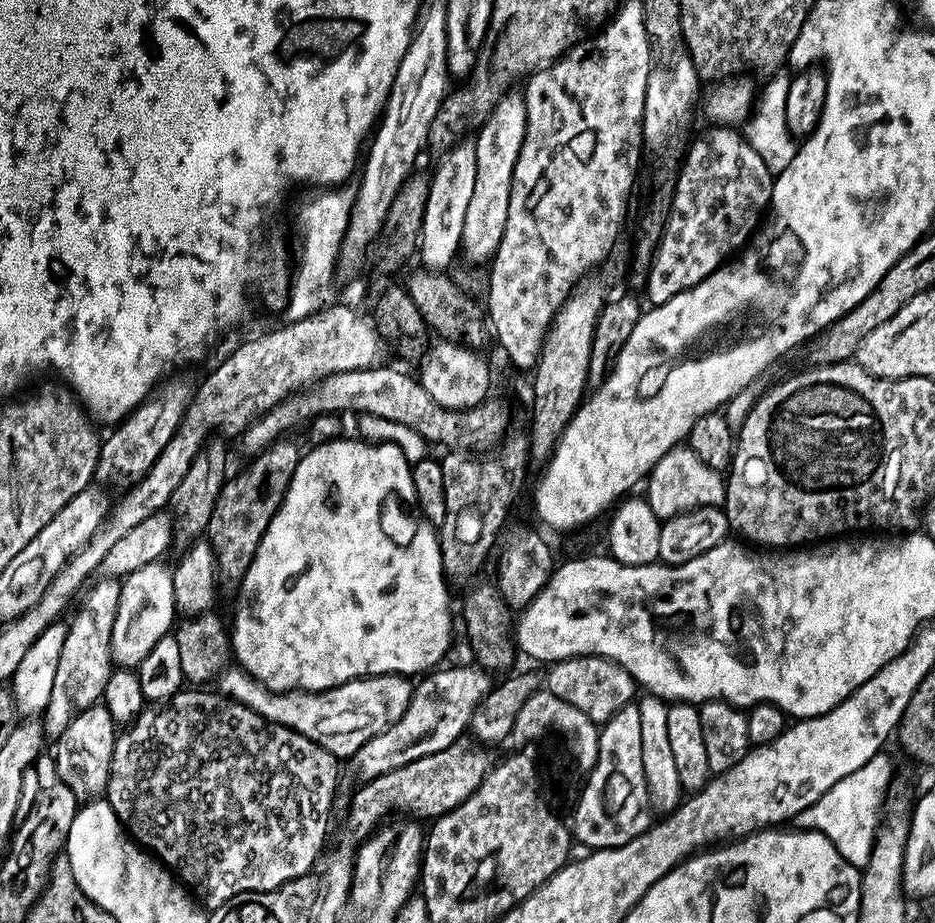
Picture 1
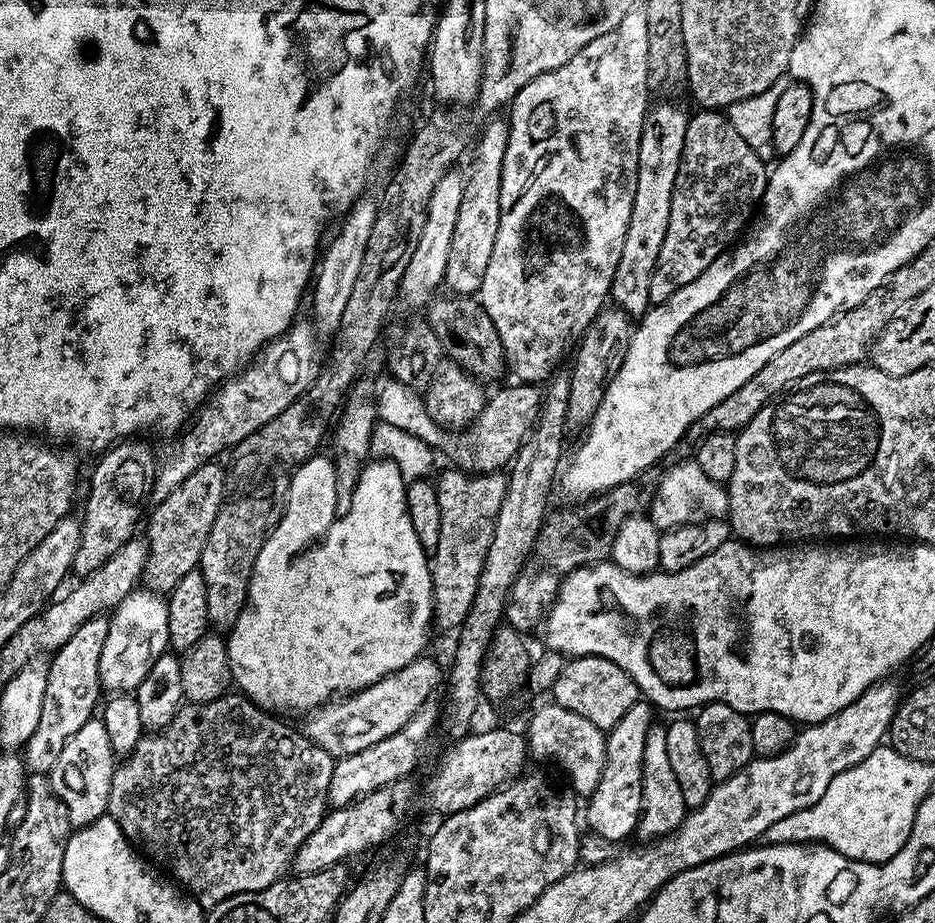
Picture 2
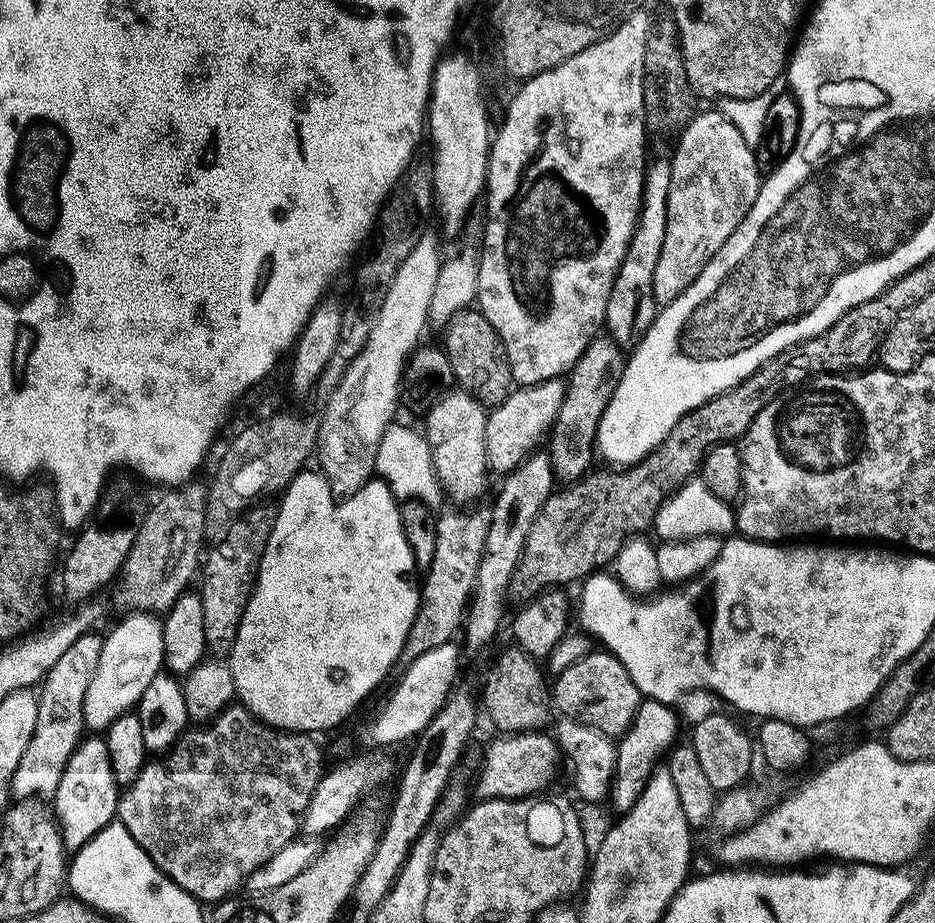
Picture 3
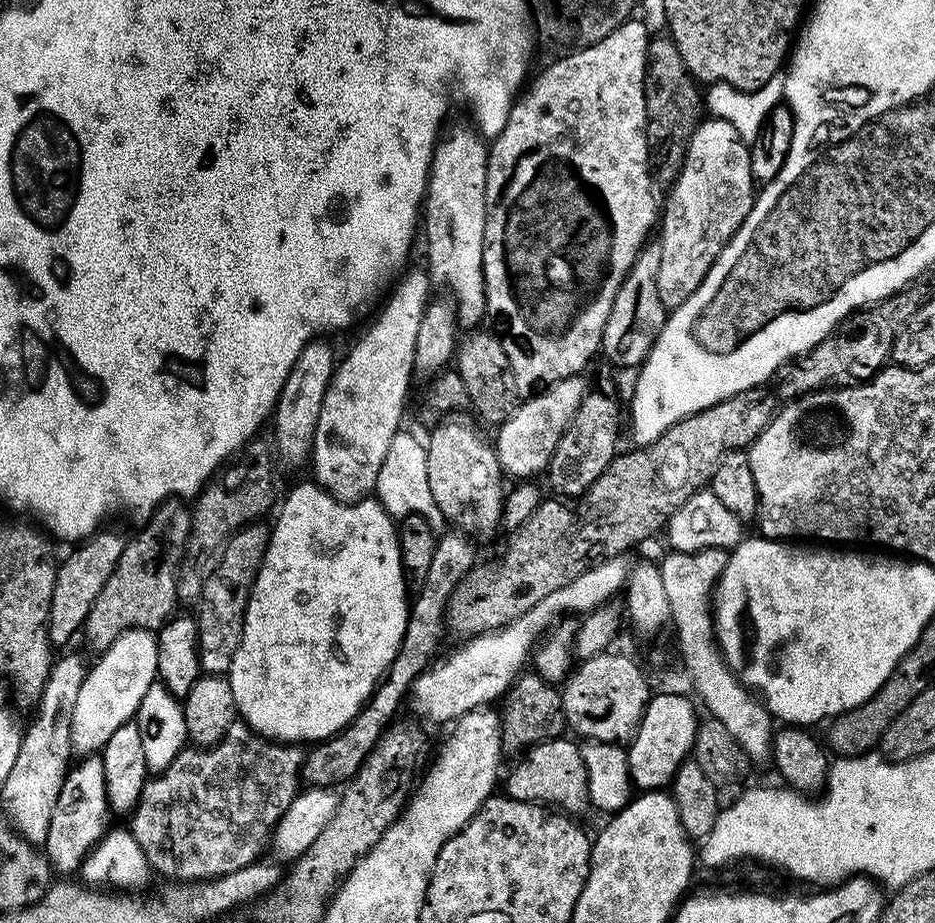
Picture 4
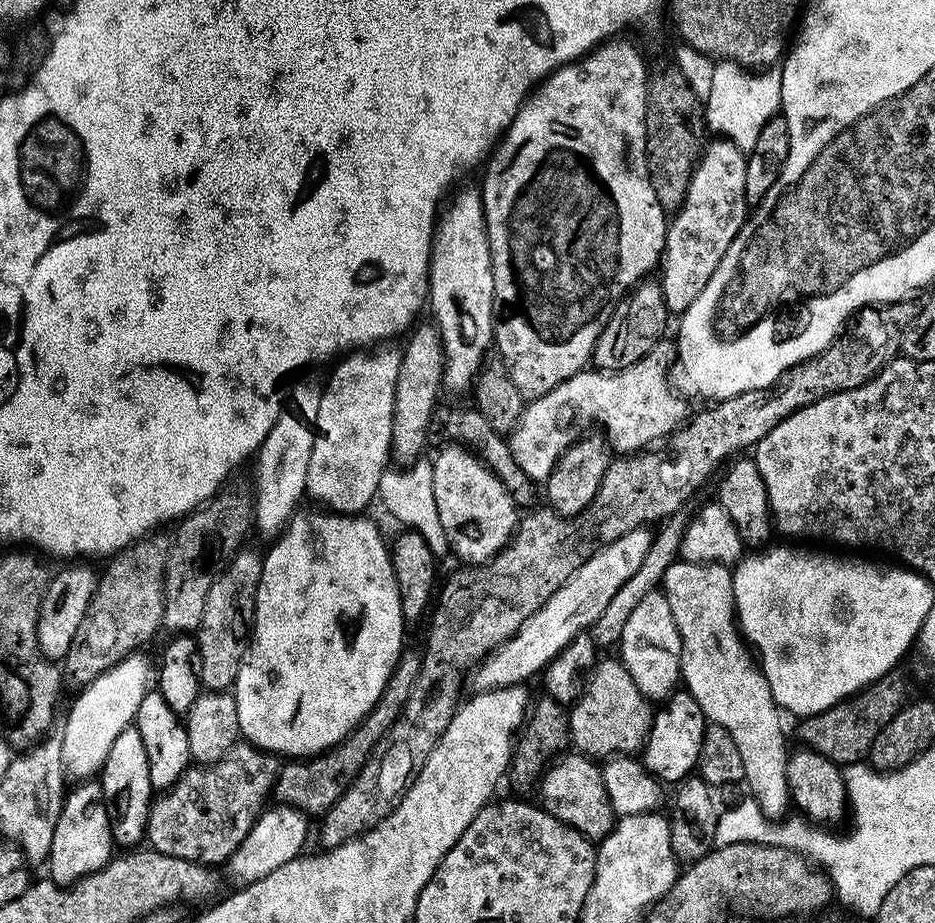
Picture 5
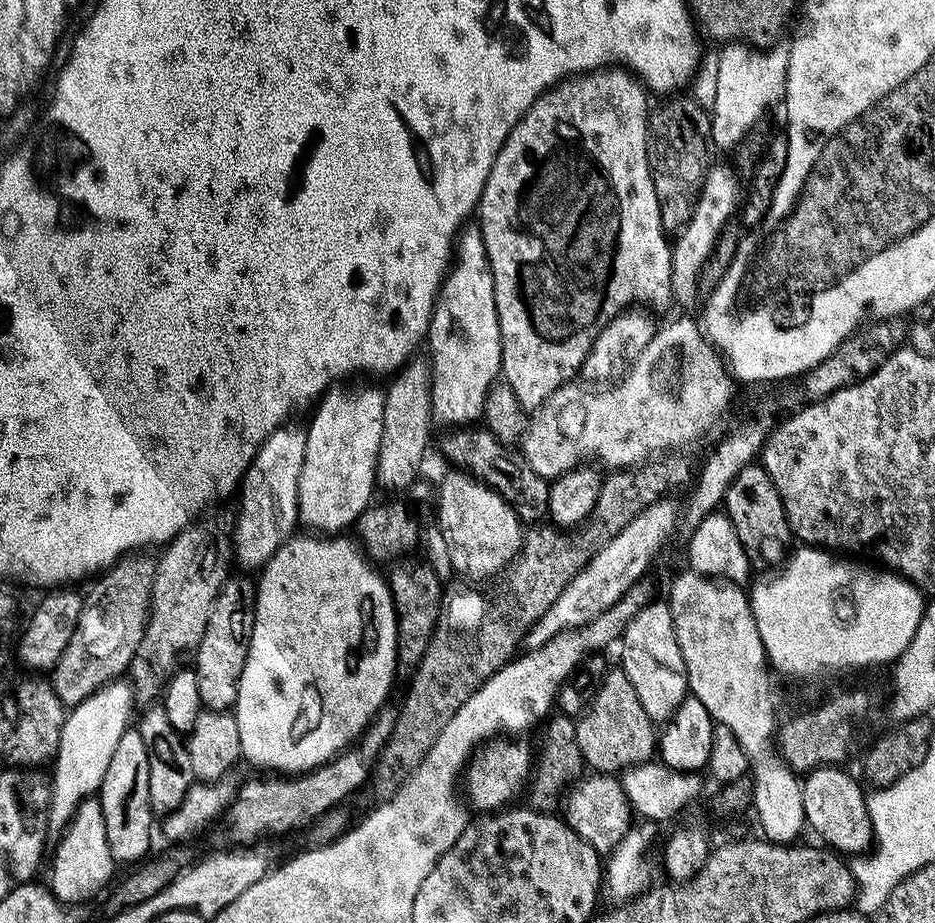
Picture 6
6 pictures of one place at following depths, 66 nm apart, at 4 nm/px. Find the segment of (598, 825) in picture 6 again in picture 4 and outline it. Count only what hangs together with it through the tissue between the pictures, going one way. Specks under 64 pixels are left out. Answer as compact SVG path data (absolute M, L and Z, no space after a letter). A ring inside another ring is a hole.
M556 737L527 749L525 756L506 778L505 793L509 799L551 806L572 816L579 816L591 805L589 775L581 747L565 737Z

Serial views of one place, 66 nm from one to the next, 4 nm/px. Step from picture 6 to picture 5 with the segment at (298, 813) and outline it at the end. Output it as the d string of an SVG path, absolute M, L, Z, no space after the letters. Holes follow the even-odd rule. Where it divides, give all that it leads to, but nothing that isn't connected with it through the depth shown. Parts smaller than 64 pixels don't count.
M401 651L400 659L397 660L378 702L361 718L345 740L339 740L333 748L318 752L311 758L296 758L281 767L280 778L274 789L275 799L280 799L277 801L281 805L297 808L309 817L320 818L330 810L330 806L334 806L334 802L338 802L338 798L342 798L342 794L346 794L350 782L358 778L358 770L366 766L366 758L370 758L374 746L382 742L386 730L390 730L390 726L398 722L406 702L410 702L414 682L418 682L421 653L408 651Z

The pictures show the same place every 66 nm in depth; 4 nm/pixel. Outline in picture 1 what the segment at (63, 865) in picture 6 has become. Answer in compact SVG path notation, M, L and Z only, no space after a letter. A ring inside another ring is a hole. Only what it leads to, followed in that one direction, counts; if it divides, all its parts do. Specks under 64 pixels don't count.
M103 703L91 704L72 719L70 726L55 737L54 757L57 776L81 801L99 797L107 789L110 776L110 758L114 758L114 746L118 735L117 721L112 720L110 710Z

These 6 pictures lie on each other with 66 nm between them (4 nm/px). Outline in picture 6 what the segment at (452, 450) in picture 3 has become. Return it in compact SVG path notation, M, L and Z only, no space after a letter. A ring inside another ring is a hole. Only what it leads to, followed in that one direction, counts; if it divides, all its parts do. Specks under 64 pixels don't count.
M463 470L449 471L449 476L440 484L440 497L436 500L436 520L442 538L446 538L446 547L450 553L453 573L464 576L488 576L495 578L507 568L512 559L520 553L524 542L525 529L514 510L493 488L488 488L480 480Z

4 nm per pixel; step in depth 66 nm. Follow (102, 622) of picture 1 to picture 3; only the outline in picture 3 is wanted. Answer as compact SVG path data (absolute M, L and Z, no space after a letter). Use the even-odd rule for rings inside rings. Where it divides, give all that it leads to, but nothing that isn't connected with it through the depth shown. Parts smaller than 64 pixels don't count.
M89 630L54 662L38 688L38 722L34 726L34 734L30 738L30 746L26 746L26 754L22 754L22 762L18 762L18 770L14 770L10 781L10 792L16 800L30 798L55 797L58 782L62 782L62 770L80 745L85 735L84 703L86 690L90 690L90 678L94 678L94 670L98 670L98 658L104 645L103 639L95 631Z

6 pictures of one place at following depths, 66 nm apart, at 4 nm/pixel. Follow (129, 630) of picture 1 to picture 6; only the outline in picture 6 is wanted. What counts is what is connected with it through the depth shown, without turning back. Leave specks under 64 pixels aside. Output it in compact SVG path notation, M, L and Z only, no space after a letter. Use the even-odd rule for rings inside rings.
M113 682L104 688L99 688L93 696L86 698L86 702L75 705L65 715L62 726L62 738L54 757L56 769L50 772L50 783L52 786L52 801L48 811L48 831L52 834L63 833L68 823L72 821L72 816L78 810L78 806L83 800L89 799L93 794L99 793L100 783L106 774L106 766L110 766L110 757L114 755L114 750L118 746L118 738L129 731L128 719L132 716L134 709L134 697L132 695L132 685L128 682Z

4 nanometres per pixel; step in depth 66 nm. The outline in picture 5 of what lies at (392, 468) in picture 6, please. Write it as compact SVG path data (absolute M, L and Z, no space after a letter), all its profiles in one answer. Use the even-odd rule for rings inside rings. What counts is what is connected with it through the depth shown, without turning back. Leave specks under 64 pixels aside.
M417 323L411 329L407 337L408 345L403 345L400 354L400 365L398 366L398 382L394 386L394 412L392 414L392 451L391 459L397 465L407 466L421 455L420 452L428 444L428 422L432 417L432 411L436 409L438 401L441 399L442 385L444 382L444 347L440 330L435 323Z

